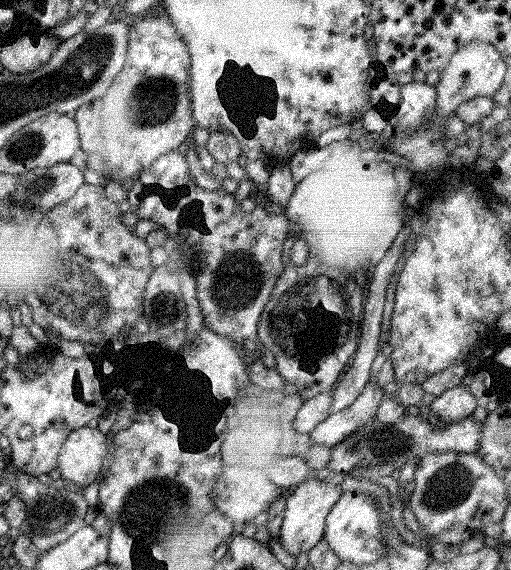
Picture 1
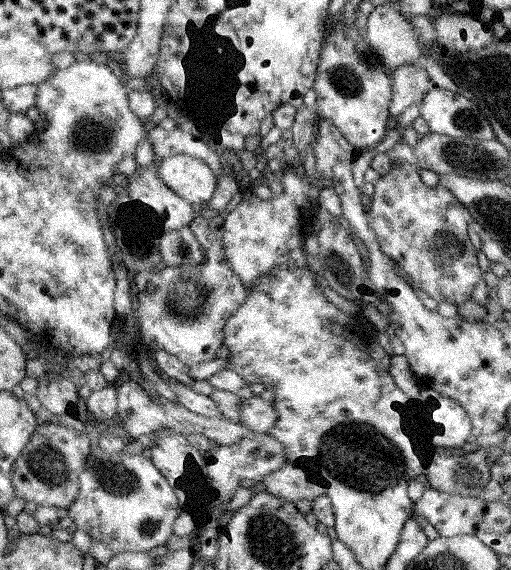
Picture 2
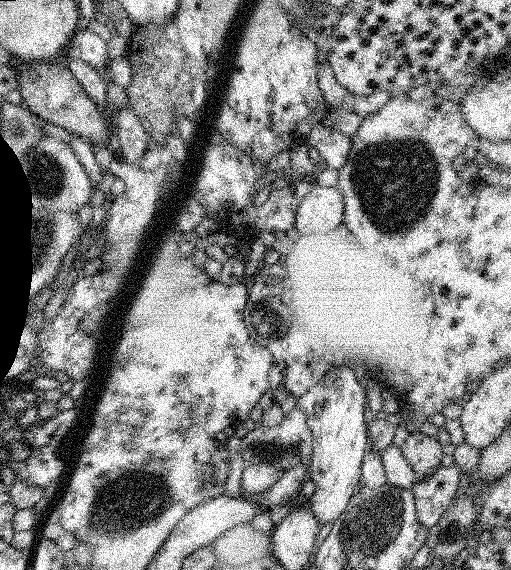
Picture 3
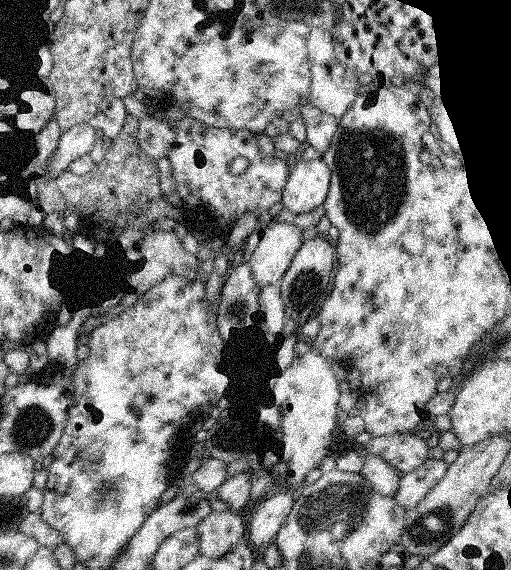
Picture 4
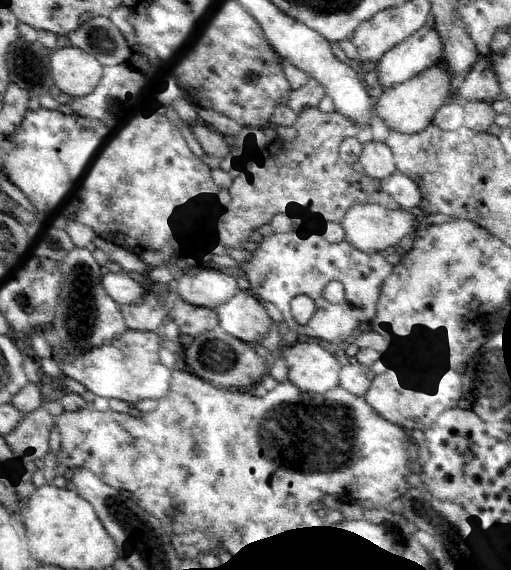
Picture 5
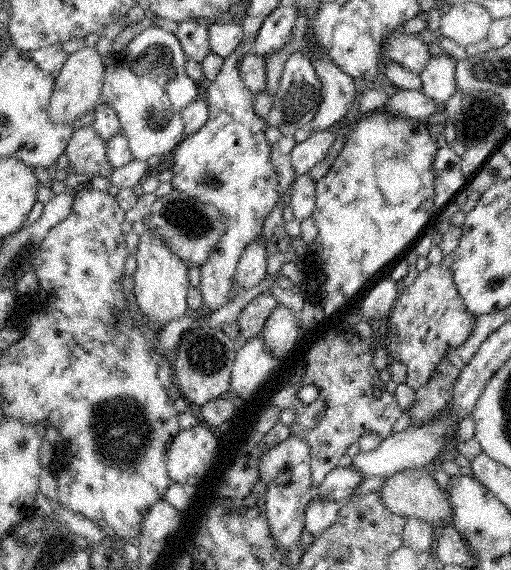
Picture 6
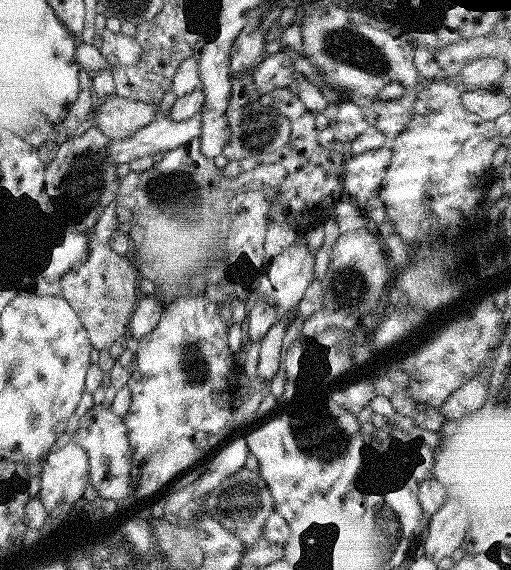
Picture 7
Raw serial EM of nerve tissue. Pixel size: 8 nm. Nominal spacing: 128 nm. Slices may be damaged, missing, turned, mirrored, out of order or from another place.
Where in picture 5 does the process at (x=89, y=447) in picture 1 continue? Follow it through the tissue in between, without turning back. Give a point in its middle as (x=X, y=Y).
(x=74, y=71)

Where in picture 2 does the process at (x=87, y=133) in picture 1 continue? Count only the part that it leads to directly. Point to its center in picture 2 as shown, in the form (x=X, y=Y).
(x=411, y=83)

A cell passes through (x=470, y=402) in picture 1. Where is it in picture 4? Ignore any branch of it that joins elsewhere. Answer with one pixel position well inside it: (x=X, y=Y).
(x=404, y=451)

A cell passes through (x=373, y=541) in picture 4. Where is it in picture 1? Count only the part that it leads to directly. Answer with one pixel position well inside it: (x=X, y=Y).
(x=352, y=527)

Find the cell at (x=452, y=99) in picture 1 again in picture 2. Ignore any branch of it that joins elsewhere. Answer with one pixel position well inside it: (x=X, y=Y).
(x=18, y=59)

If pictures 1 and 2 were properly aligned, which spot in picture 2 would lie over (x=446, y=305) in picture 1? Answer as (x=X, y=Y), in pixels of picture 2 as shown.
(x=60, y=287)

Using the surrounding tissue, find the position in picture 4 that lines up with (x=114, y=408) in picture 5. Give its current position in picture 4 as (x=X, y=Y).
(x=356, y=388)

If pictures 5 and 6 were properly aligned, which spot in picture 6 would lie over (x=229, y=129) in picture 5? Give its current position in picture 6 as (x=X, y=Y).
(x=383, y=327)

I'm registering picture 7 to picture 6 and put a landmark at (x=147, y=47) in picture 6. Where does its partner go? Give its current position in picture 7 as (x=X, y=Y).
(x=390, y=566)

